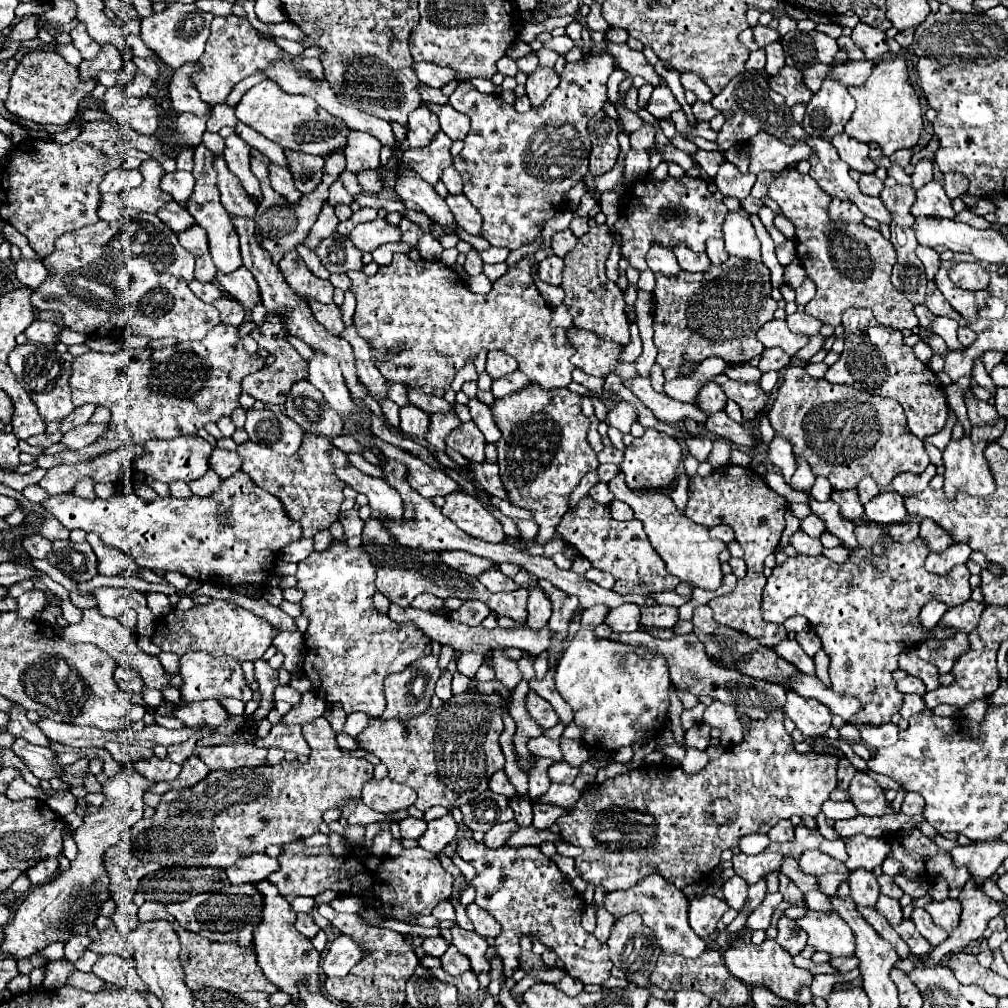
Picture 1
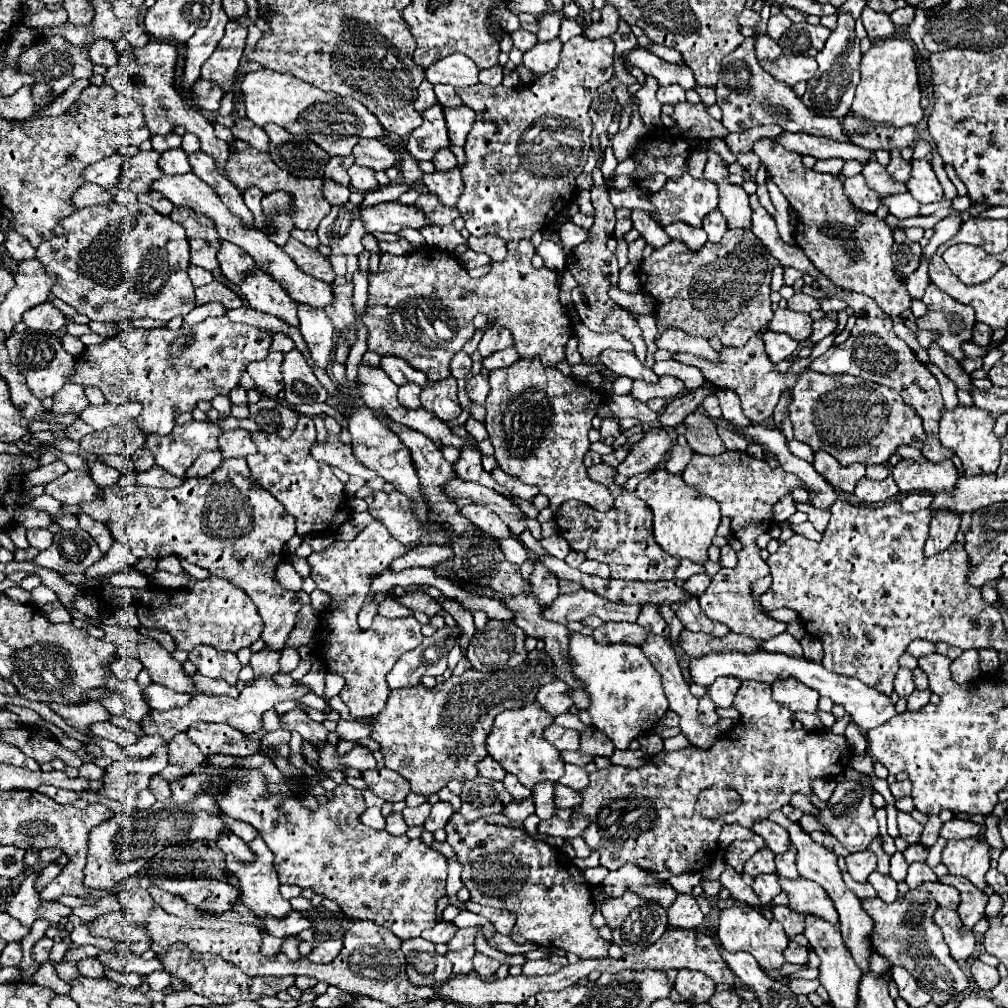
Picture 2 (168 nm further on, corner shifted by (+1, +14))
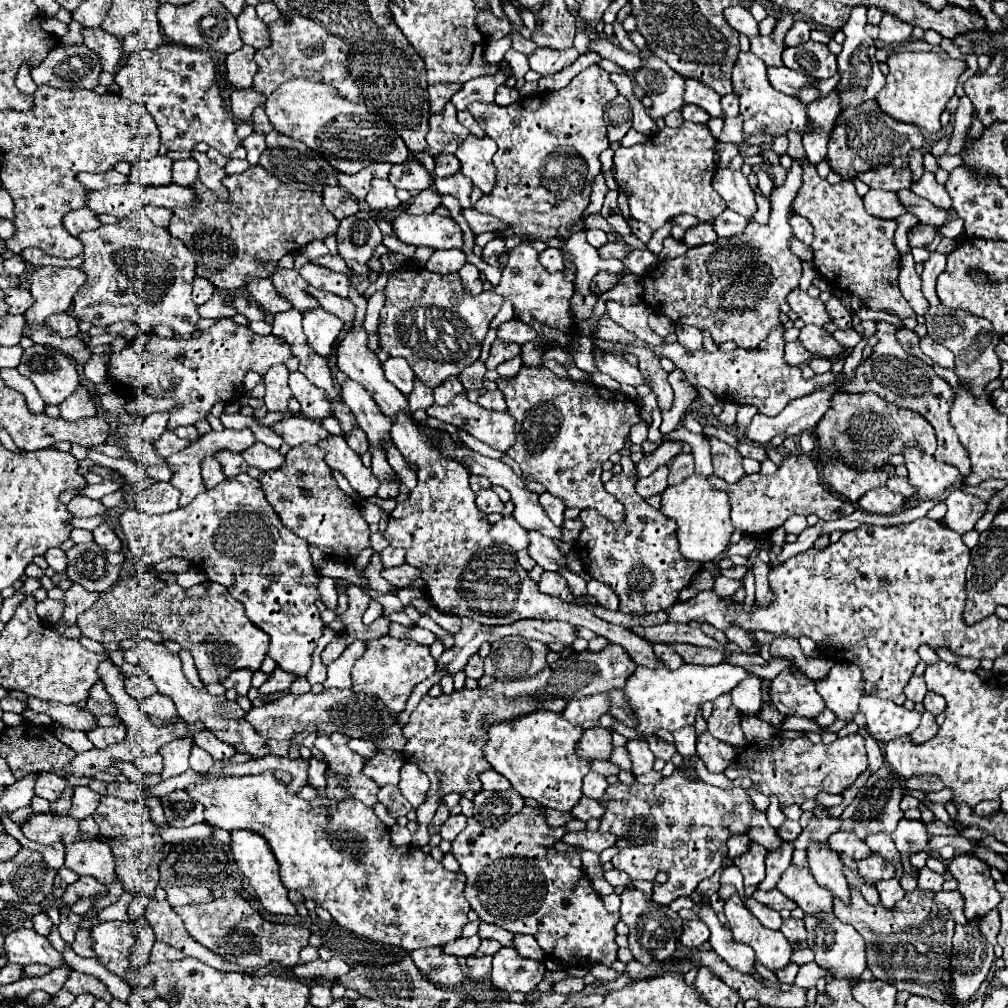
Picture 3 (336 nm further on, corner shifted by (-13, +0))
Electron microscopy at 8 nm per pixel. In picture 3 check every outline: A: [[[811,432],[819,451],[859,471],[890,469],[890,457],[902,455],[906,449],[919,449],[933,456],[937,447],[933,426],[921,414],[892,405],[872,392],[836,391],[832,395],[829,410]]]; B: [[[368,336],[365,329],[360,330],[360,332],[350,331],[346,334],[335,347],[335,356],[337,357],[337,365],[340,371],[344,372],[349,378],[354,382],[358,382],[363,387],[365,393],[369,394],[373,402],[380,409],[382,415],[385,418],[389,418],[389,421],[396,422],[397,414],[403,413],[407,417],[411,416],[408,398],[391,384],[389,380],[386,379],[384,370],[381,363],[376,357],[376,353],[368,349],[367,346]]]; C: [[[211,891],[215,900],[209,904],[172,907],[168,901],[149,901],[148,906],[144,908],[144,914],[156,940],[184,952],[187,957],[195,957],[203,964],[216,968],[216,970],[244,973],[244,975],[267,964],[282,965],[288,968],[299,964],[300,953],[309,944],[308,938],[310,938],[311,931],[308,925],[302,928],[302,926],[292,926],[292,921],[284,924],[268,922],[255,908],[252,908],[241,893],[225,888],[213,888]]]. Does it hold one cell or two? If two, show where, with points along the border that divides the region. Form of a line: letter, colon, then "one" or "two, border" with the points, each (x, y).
A: one
B: one
C: two, border (173, 907), (185, 929), (197, 941), (233, 960), (247, 973)

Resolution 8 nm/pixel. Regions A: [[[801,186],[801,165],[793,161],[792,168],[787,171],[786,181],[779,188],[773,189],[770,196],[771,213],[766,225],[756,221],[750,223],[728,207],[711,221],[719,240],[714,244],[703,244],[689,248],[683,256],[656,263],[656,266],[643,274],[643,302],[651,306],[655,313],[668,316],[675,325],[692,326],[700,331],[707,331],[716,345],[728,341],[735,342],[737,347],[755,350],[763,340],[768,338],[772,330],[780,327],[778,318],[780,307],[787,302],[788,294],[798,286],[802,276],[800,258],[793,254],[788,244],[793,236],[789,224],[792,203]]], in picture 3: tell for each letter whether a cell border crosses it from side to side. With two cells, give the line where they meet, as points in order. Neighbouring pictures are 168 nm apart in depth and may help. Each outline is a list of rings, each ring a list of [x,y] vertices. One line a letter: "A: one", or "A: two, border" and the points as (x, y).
A: two, border (749, 223), (740, 235), (719, 239)

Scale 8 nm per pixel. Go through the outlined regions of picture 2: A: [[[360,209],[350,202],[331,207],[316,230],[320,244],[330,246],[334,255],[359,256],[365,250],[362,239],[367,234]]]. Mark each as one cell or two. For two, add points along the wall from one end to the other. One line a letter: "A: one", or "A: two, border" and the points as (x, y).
A: one

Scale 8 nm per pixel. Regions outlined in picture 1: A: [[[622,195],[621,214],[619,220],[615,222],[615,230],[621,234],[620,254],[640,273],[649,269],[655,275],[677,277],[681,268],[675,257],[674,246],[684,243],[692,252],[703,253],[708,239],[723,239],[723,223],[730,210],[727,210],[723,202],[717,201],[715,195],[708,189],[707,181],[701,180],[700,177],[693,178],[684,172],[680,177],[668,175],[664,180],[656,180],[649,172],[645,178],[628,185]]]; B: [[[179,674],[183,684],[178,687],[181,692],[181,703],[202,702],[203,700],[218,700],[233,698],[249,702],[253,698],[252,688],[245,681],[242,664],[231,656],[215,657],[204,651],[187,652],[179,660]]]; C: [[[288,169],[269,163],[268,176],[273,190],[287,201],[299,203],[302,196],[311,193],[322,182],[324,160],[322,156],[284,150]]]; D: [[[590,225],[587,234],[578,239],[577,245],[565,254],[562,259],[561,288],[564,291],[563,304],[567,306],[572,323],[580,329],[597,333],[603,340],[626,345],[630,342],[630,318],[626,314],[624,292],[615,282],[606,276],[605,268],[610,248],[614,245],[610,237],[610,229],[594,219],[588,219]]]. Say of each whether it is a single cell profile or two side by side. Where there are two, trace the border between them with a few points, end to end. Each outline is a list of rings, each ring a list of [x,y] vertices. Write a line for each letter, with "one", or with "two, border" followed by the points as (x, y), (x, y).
A: two, border (673, 251), (658, 242), (654, 242), (645, 256), (648, 268)
B: one
C: two, border (288, 168), (295, 187), (304, 194)
D: one

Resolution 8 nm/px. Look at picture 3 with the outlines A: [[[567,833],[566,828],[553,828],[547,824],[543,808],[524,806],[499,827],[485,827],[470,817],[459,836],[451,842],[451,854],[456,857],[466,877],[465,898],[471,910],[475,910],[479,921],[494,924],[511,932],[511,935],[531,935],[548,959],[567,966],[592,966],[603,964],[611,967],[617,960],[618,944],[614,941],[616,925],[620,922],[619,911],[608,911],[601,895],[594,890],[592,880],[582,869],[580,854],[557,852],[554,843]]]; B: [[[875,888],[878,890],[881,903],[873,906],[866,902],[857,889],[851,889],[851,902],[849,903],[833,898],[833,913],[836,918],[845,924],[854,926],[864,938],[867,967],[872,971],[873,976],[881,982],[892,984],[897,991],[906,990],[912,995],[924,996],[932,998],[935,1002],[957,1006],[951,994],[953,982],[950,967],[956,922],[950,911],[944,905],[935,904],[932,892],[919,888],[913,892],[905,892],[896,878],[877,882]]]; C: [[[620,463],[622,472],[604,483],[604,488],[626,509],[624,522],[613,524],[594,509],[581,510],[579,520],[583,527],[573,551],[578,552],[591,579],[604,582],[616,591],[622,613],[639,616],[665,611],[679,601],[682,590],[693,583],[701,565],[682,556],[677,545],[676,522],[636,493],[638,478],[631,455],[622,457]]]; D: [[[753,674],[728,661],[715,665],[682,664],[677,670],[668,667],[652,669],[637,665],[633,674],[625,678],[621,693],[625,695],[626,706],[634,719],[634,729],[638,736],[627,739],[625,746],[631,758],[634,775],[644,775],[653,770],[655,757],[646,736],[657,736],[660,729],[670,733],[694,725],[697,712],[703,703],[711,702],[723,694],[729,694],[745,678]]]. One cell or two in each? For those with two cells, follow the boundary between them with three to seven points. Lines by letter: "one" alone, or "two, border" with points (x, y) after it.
A: one
B: two, border (907, 893), (890, 908), (881, 904)
C: one
D: one

